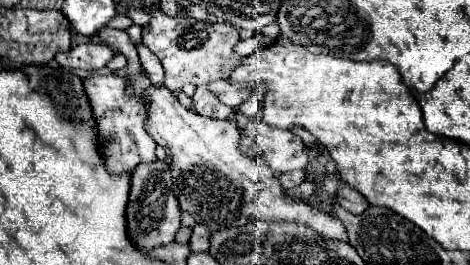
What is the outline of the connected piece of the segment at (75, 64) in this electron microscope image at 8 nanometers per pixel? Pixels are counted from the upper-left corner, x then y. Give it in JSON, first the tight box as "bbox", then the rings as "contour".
{"bbox":[56,43,114,71],"contour":[[[82,43],[68,53],[58,53],[56,61],[62,67],[72,69],[84,69],[84,71],[96,71],[108,65],[108,61],[114,57],[114,51],[104,43]]]}

